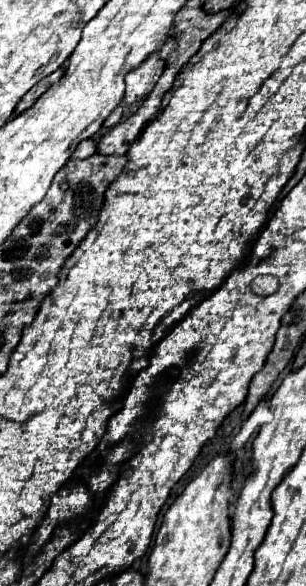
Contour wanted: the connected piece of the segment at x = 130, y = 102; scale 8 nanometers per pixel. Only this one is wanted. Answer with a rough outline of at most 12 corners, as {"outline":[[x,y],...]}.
{"outline":[[160,50],[126,76],[124,104],[138,104],[164,72]]}

